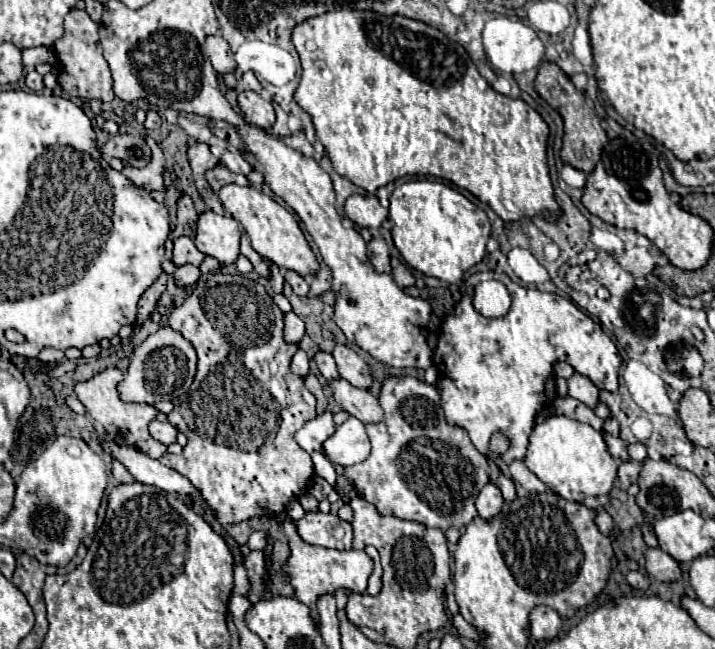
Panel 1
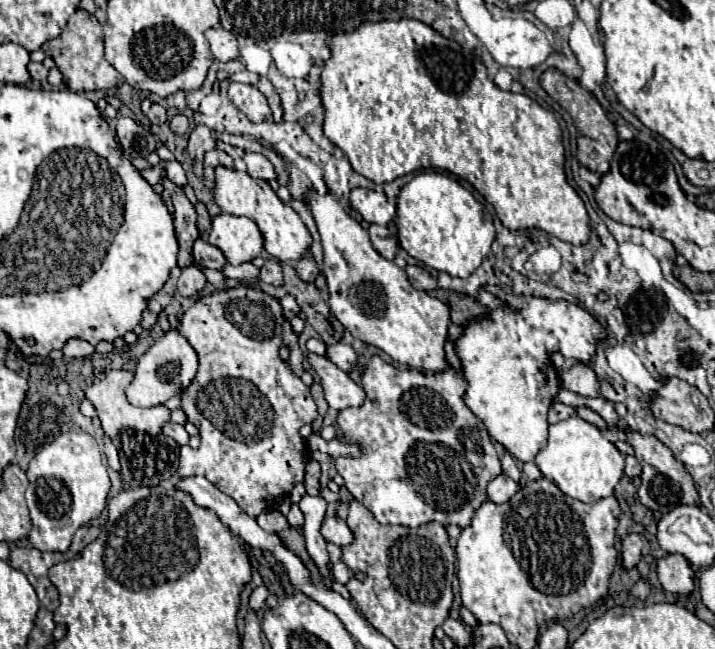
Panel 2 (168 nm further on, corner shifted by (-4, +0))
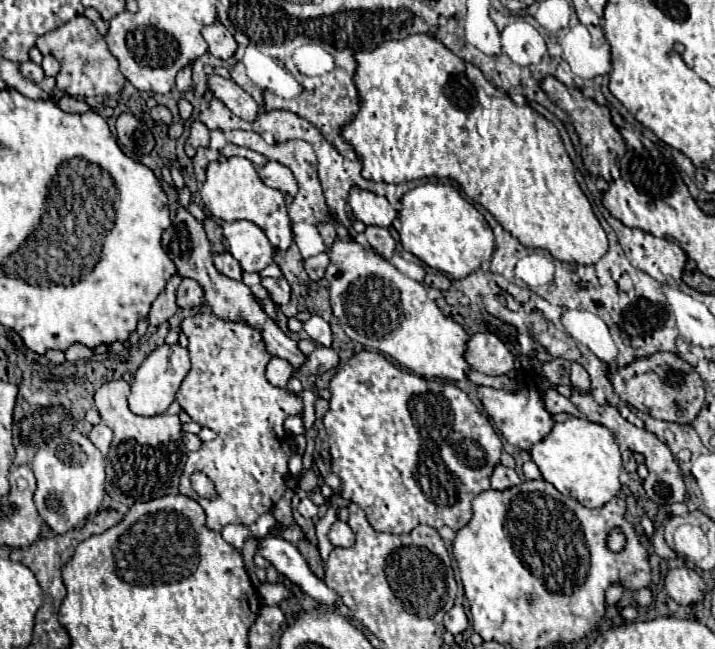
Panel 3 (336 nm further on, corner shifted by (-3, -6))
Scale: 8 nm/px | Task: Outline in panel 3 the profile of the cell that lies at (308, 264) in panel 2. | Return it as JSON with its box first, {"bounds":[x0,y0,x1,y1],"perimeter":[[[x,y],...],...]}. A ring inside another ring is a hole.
{"bounds":[304,252,328,282],"perimeter":[[[326,252],[316,254],[316,256],[312,256],[312,258],[308,258],[308,260],[304,262],[304,268],[306,268],[308,276],[310,276],[314,282],[318,282],[318,280],[324,276],[326,266],[328,266],[328,254],[326,254]]]}

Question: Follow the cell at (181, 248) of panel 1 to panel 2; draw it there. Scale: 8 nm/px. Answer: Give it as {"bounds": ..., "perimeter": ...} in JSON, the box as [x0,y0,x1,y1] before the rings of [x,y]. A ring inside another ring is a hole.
{"bounds":[193,240,227,270],"perimeter":[[[197,240],[193,244],[193,258],[201,266],[213,268],[213,270],[223,270],[223,266],[227,264],[223,252],[217,246],[211,246],[209,242],[203,242],[203,240]]]}

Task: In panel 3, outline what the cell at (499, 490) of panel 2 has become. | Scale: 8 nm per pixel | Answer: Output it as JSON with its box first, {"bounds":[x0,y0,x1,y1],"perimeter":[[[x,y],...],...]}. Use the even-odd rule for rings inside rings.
{"bounds":[490,464,522,490],"perimeter":[[[498,464],[496,470],[494,470],[494,474],[490,476],[490,484],[492,484],[494,490],[508,490],[508,488],[512,488],[512,486],[518,486],[520,482],[522,482],[522,480],[518,478],[516,470],[504,468],[502,464]]]}

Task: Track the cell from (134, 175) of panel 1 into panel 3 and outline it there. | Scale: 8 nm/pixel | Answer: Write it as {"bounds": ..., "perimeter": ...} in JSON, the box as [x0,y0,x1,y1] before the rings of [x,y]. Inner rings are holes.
{"bounds":[162,206,306,368],"perimeter":[[[180,206],[178,212],[176,212],[176,218],[172,222],[172,226],[164,232],[164,238],[162,238],[162,246],[164,250],[168,252],[168,256],[172,258],[172,262],[176,264],[176,270],[182,278],[192,278],[196,280],[204,294],[206,294],[206,302],[208,306],[212,308],[212,312],[224,320],[246,320],[248,324],[256,326],[262,330],[264,334],[264,344],[268,348],[268,352],[272,356],[278,356],[278,358],[284,358],[288,360],[294,368],[300,368],[306,364],[306,356],[300,352],[298,344],[288,338],[278,326],[276,322],[272,322],[264,310],[260,308],[260,304],[252,298],[252,292],[248,286],[244,286],[242,282],[238,280],[230,280],[230,278],[224,278],[222,274],[216,272],[216,268],[212,266],[212,250],[210,250],[210,242],[206,238],[206,232],[202,228],[202,224],[184,208]]]}

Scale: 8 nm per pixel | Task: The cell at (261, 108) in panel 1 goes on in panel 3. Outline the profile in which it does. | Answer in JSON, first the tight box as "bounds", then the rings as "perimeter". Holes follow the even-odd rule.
{"bounds":[208,74,258,122],"perimeter":[[[212,74],[208,78],[208,88],[218,100],[222,100],[232,110],[232,114],[240,116],[246,122],[254,122],[258,118],[256,100],[248,92],[244,92],[234,80],[226,80],[222,76]]]}

